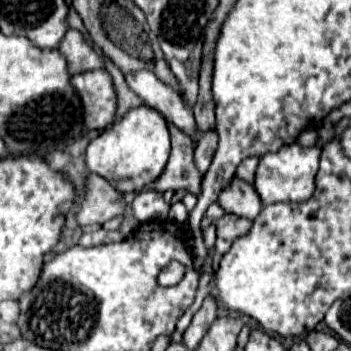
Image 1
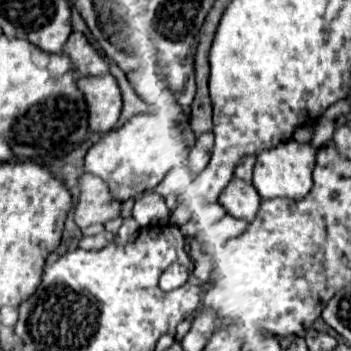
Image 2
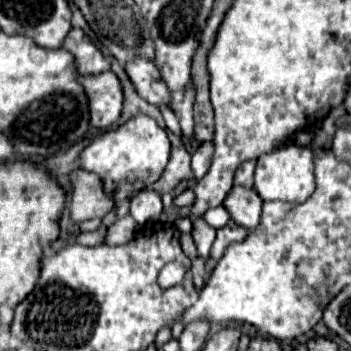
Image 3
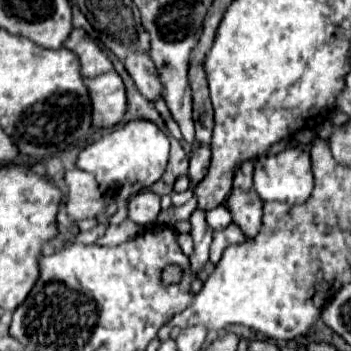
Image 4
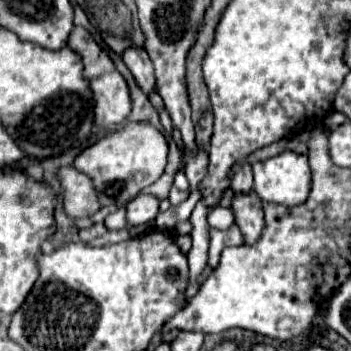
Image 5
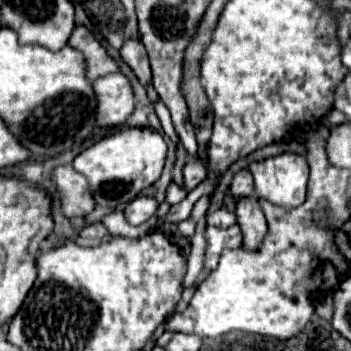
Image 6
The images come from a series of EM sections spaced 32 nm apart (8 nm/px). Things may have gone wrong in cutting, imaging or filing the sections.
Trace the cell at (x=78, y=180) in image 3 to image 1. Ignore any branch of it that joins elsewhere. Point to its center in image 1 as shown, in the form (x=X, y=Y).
(x=100, y=203)

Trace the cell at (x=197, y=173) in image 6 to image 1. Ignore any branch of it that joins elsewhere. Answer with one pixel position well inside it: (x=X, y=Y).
(x=207, y=147)

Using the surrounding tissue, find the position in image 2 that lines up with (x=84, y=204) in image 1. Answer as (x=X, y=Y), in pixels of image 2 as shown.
(x=86, y=207)

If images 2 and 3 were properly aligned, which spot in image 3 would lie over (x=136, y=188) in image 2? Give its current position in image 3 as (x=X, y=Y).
(x=134, y=185)

